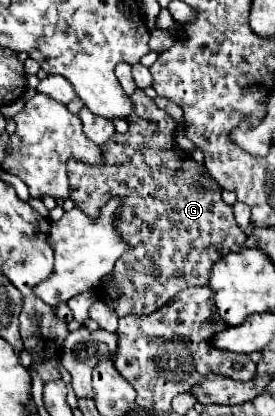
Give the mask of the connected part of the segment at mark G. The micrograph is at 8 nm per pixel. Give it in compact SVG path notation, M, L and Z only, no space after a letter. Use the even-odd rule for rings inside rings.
M142 89L132 93L134 113L128 121L130 129L126 135L116 133L112 145L104 149L104 157L108 157L108 165L104 169L84 169L84 165L70 161L68 163L68 179L72 185L72 199L76 205L88 213L88 217L96 217L100 205L108 201L108 197L118 195L124 201L124 221L120 221L120 235L132 243L132 251L128 251L118 263L116 269L104 277L100 289L96 289L98 299L114 307L114 311L122 315L148 315L168 303L176 293L186 287L206 285L214 267L214 261L220 261L224 255L232 251L240 251L246 235L234 221L232 207L226 205L220 197L220 187L208 177L206 169L192 161L192 157L178 147L172 139L176 129L176 121L168 117L162 109L154 105L150 97Z

